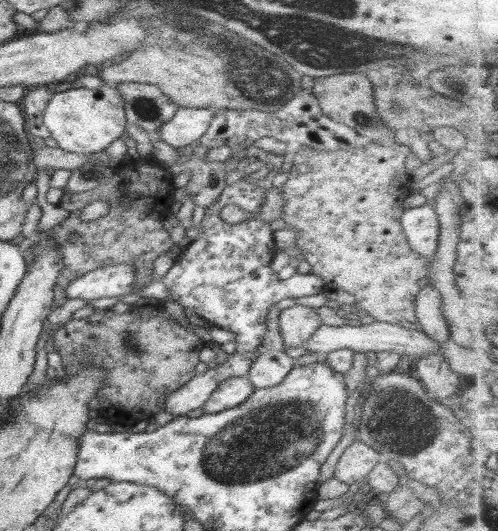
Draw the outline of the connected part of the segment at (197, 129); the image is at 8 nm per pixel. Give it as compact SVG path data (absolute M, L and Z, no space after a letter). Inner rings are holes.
M179 107L171 121L163 124L158 134L169 146L183 149L188 144L197 143L208 132L213 115L209 108Z

